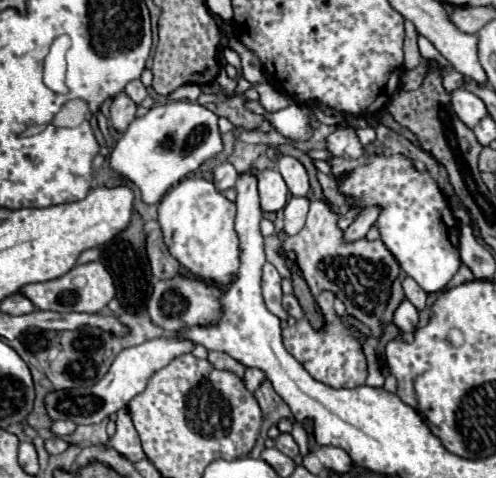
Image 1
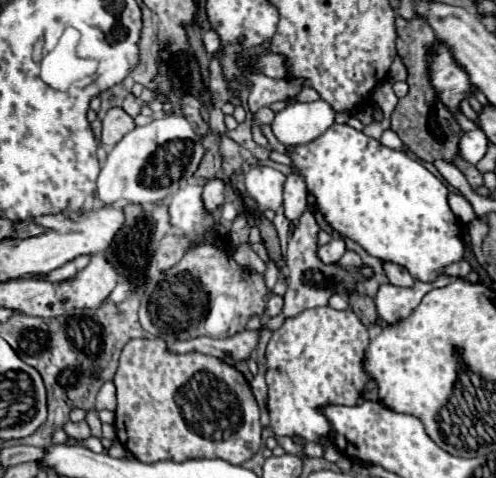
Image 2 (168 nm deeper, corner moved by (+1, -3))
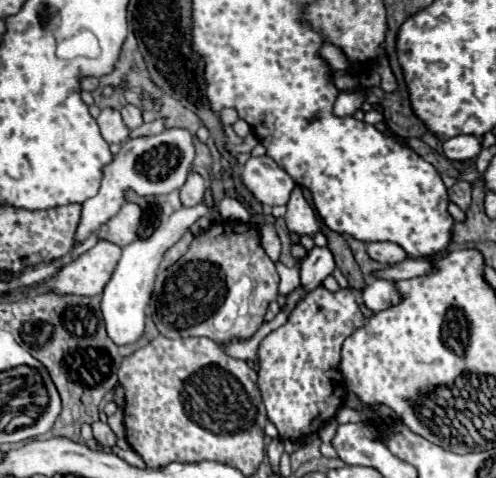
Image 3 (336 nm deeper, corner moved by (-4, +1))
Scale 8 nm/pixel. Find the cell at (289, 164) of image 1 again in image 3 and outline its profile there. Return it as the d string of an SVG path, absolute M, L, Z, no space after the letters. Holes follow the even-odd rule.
M296 185L292 195L290 195L290 201L288 201L288 211L284 215L286 219L286 225L290 231L302 235L310 235L314 237L314 233L318 231L318 219L316 219L316 211L312 209L312 205L304 199L302 195L302 189Z

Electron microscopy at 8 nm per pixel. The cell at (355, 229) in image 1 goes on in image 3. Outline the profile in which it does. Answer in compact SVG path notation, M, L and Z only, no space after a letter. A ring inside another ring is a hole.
M314 247L312 251L308 251L306 259L300 265L302 287L308 287L308 291L316 289L328 275L332 275L334 267L336 263L332 251L328 247Z

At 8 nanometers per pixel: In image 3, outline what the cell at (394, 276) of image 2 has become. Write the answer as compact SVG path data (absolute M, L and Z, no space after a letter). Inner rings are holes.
M370 243L368 255L382 265L398 265L404 259L408 259L406 251L394 243Z

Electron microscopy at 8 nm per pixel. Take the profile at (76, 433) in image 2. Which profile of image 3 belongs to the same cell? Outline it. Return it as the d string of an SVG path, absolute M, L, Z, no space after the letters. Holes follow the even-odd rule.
M102 421L92 423L92 433L94 433L94 439L96 439L96 441L100 441L102 445L112 447L112 445L116 443L116 435L114 435L114 433L112 433L112 429L110 429L106 423L102 423Z

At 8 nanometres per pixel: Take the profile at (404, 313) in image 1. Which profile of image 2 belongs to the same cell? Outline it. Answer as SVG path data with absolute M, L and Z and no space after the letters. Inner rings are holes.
M441 277L437 283L423 283L415 281L413 287L395 287L391 283L385 283L379 287L375 295L377 313L385 323L397 323L411 315L411 311L421 303L423 295L431 291L437 285L445 285L447 277Z

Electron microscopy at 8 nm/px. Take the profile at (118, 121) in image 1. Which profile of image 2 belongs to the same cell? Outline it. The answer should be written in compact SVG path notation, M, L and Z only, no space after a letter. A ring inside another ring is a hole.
M113 107L107 111L105 119L103 119L103 131L101 131L101 143L111 149L117 141L121 141L121 137L129 131L135 129L133 119L119 107Z

